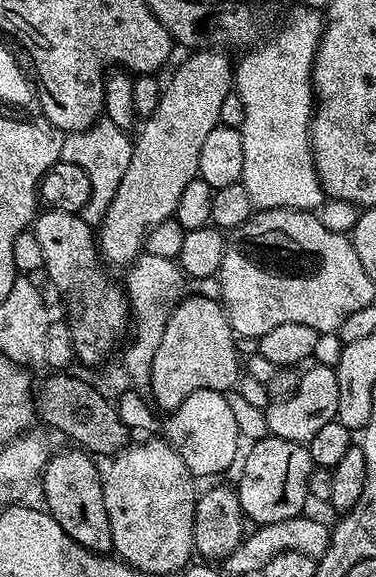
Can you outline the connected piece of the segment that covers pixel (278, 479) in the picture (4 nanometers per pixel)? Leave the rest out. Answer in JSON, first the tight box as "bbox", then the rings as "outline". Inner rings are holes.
{"bbox":[237,436,313,524],"outline":[[[268,436],[258,439],[252,446],[255,447],[248,452],[237,481],[244,515],[256,524],[273,524],[277,520],[300,517],[304,513],[303,505],[309,502],[307,481],[313,469],[306,445]]]}

